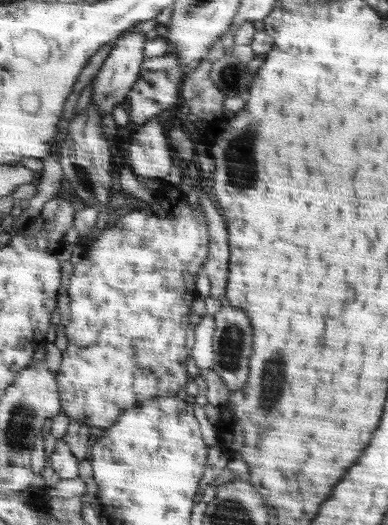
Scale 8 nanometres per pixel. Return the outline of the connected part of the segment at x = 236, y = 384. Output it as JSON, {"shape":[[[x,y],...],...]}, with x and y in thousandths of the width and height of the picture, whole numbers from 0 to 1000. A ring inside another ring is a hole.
{"shape":[[[572,583],[549,598],[554,610],[554,630],[549,636],[552,682],[544,703],[567,716],[588,743],[608,745],[624,741],[639,724],[634,697],[639,682],[649,674],[649,617],[629,590],[603,583]]]}

